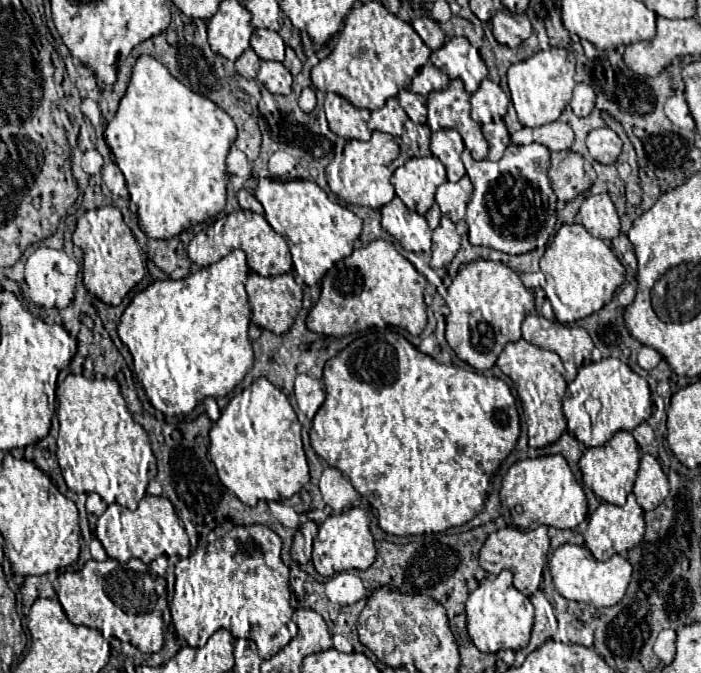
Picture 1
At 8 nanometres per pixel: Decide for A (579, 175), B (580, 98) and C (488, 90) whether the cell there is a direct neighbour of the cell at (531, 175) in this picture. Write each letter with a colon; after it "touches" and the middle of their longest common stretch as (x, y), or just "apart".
A: touches (548, 179)
B: apart
C: touches (500, 157)

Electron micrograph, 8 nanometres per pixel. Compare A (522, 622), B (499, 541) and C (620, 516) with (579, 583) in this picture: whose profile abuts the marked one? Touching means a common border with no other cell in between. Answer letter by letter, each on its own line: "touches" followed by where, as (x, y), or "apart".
A: apart
B: touches (547, 558)
C: touches (602, 560)

